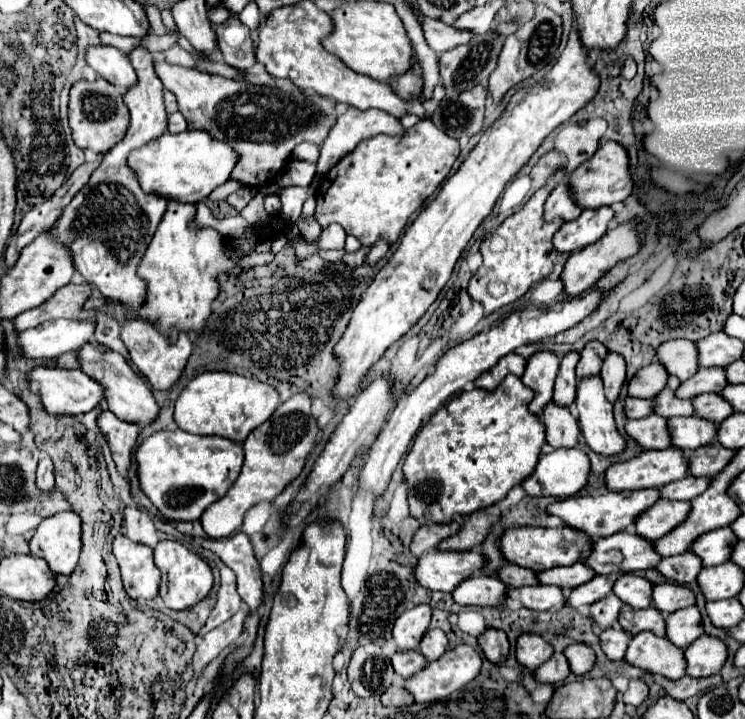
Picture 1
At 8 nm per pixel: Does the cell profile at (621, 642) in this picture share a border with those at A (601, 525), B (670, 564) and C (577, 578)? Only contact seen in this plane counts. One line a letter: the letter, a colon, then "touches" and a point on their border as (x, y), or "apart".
A: apart
B: apart
C: apart

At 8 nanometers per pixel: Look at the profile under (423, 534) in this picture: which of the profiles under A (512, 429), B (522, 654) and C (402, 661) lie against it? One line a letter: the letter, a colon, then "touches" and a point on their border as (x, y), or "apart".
A: touches (439, 524)
B: apart
C: apart

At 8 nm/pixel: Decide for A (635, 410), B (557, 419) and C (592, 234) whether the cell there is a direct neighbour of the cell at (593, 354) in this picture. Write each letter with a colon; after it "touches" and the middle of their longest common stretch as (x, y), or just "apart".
A: apart
B: apart
C: apart

